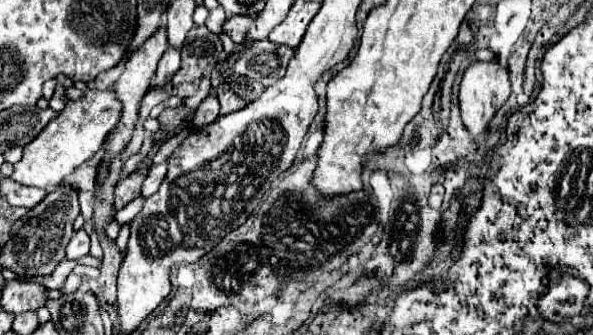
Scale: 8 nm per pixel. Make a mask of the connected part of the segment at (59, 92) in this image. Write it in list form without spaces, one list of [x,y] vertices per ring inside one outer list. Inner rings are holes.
[[[57,85],[55,87],[55,93],[53,93],[53,97],[49,99],[49,107],[53,109],[53,111],[61,111],[63,109],[63,105],[65,105],[65,93],[63,93],[63,85]]]

